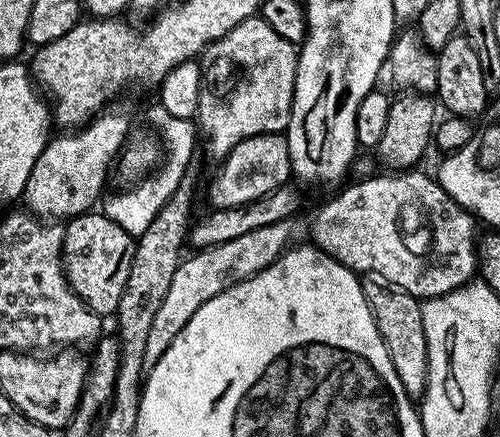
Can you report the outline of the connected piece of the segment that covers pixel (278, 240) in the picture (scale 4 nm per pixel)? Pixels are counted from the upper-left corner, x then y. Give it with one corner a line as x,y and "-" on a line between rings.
300,219
280,220
271,226
259,226
259,230
251,230
239,238
231,238
231,242
223,242
219,246
211,246
194,251
194,256
186,255
175,270
175,278
171,278
163,303
151,321
151,331
147,334
147,347
143,350
143,366
146,370
155,366
163,354
167,354
167,346
175,342
175,338
191,322
191,318
211,298
223,294
231,286
259,274
271,262
275,262
294,242
301,242
305,236
305,228

